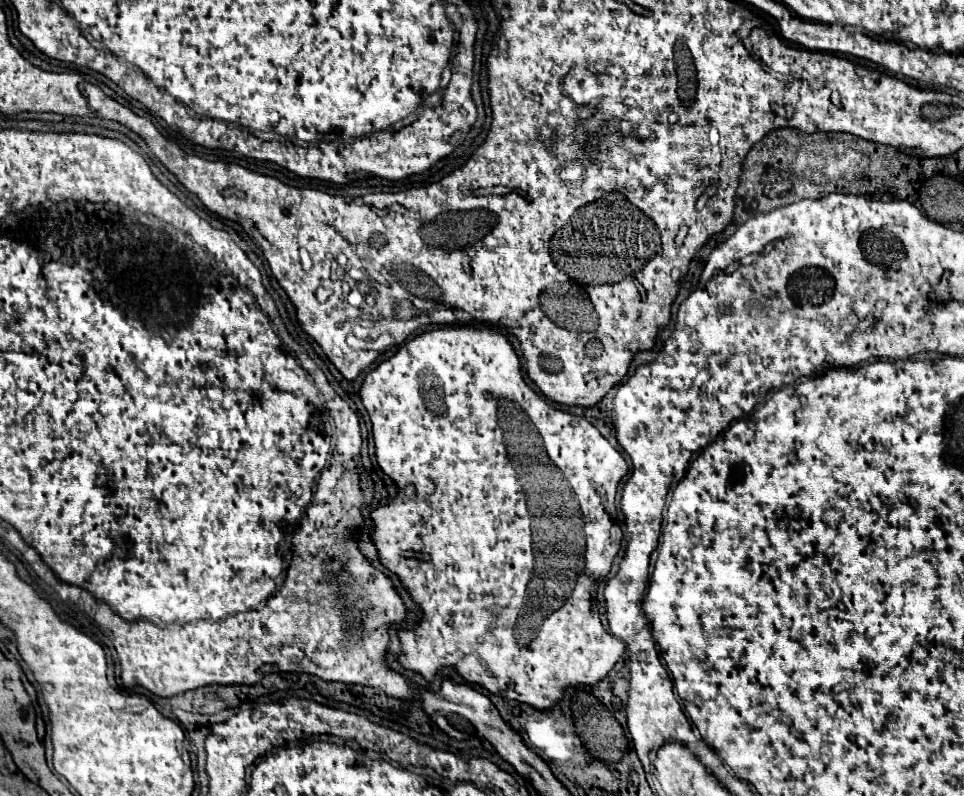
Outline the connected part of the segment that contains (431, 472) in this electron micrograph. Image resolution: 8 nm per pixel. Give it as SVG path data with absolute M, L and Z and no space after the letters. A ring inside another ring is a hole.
M467 325L444 326L408 340L392 358L384 360L366 374L360 388L360 400L368 410L372 422L372 436L376 436L374 446L378 466L386 476L396 482L398 488L410 484L416 490L413 500L403 502L403 499L395 498L390 504L374 508L370 512L370 518L374 520L374 532L370 534L370 538L380 554L381 563L402 580L412 600L422 608L424 614L418 626L414 626L412 630L396 632L402 648L402 652L398 654L398 662L406 670L422 674L428 682L432 682L432 678L442 666L452 666L466 682L478 684L488 692L502 694L510 700L524 702L536 710L550 710L562 700L568 686L594 686L602 678L606 678L614 664L622 658L626 648L624 642L620 642L602 628L592 582L604 578L610 572L612 560L620 550L622 532L616 520L604 510L604 496L610 496L608 500L614 502L618 482L628 472L628 464L622 454L612 448L612 444L588 420L580 416L574 418L568 412L556 410L528 384L524 384L520 360L512 344L506 336L490 328L480 330ZM402 550L428 554L429 560L407 558L402 556Z

